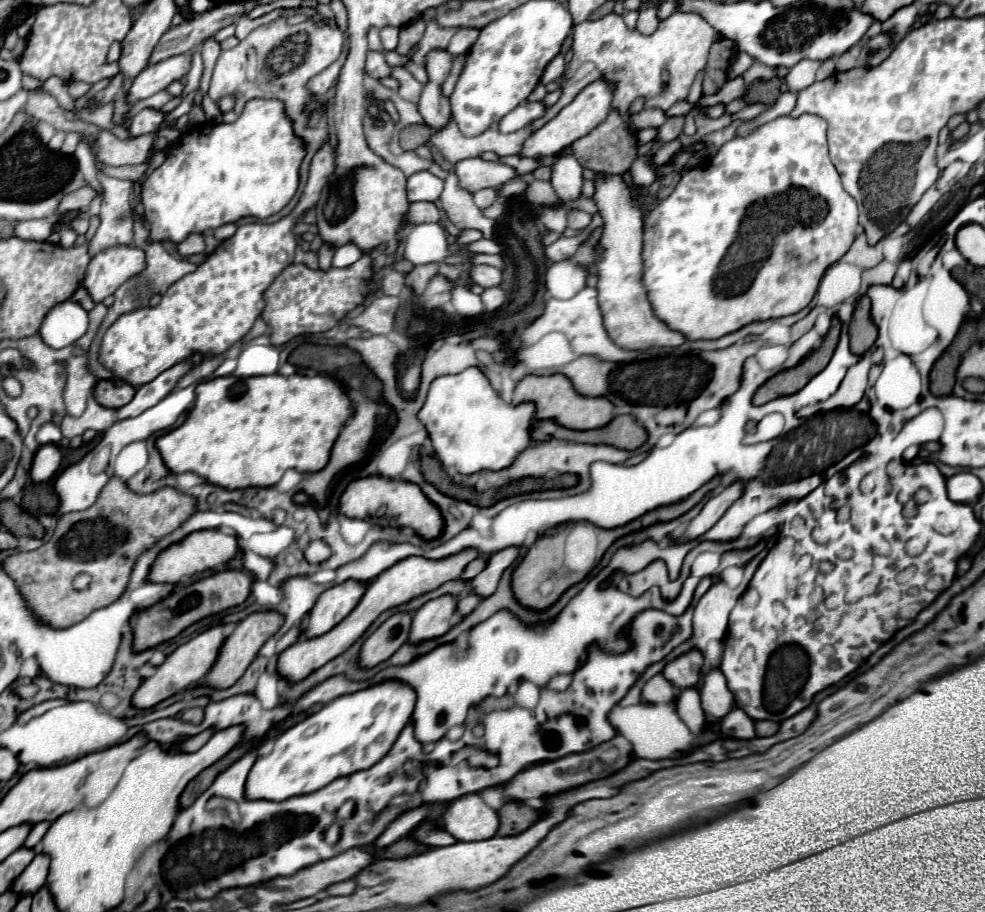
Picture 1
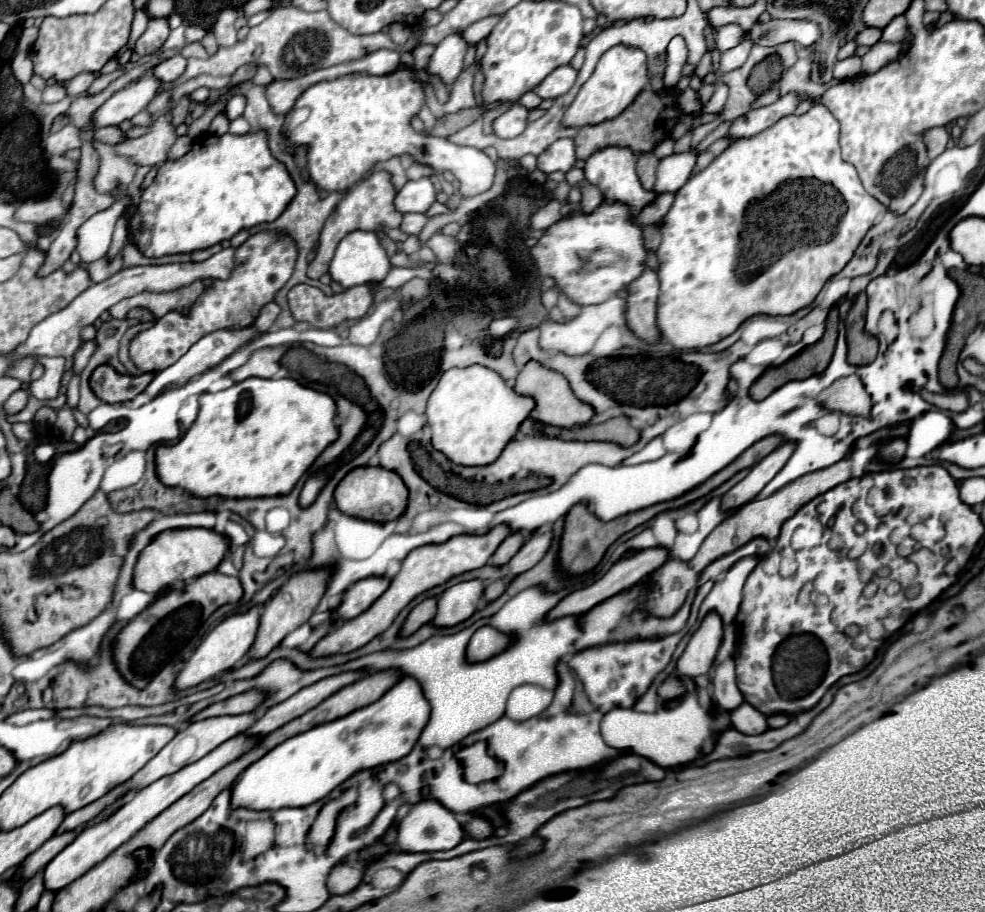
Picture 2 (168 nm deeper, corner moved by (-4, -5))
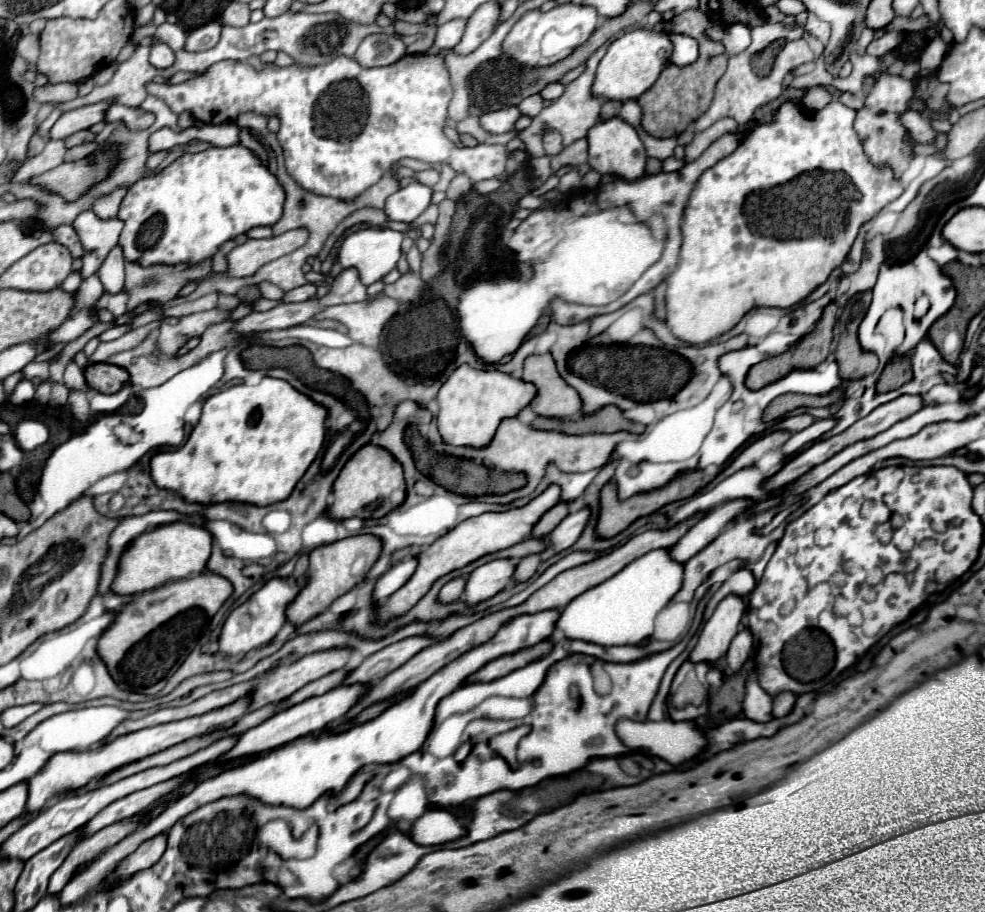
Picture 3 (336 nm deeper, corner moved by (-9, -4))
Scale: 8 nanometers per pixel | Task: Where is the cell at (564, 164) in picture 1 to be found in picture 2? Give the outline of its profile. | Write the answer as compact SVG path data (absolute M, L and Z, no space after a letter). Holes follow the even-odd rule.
M556 139L556 143L552 143L548 147L548 151L538 155L538 169L542 169L544 173L570 171L574 161L576 161L574 141L572 139Z

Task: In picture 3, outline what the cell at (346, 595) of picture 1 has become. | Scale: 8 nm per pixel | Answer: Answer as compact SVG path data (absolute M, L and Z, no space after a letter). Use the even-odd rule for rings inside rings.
M409 558L397 566L393 566L391 570L387 570L375 584L373 590L373 602L383 602L387 600L393 592L397 592L415 572L417 568L417 558Z

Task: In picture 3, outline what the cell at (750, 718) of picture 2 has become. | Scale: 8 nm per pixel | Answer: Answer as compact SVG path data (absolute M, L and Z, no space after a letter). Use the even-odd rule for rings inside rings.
M751 672L749 680L747 680L745 700L743 700L743 716L753 722L769 722L773 718L771 706L773 706L773 698L769 698L769 694L765 694L765 690L761 690L761 686L757 682L757 674Z

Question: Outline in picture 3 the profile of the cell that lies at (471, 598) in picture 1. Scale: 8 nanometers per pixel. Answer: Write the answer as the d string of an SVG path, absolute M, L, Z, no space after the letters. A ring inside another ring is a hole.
M533 554L533 556L527 556L527 558L519 560L519 564L517 564L515 572L513 572L513 580L515 582L527 582L535 574L539 564L541 564L541 556L539 554Z

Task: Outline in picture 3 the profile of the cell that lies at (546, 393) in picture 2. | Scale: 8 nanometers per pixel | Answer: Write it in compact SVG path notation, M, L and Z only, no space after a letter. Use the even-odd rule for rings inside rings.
M529 356L525 360L523 380L535 384L537 396L531 402L535 414L545 418L571 418L581 412L583 400L575 388L571 388L555 368L553 356Z

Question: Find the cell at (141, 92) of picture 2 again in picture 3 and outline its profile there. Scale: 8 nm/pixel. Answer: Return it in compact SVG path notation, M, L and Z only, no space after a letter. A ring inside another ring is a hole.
M101 100L97 104L89 104L89 106L71 110L71 112L63 112L63 116L51 128L49 138L67 138L79 130L91 128L97 122L103 122L111 104L115 104L115 100Z

